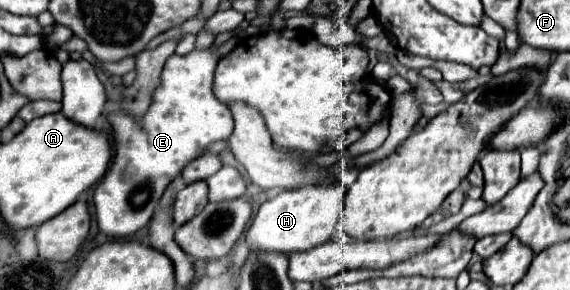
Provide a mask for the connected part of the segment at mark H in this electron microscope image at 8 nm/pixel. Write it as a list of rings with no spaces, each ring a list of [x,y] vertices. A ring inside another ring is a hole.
[[[336,183],[336,185],[312,185],[304,189],[292,189],[292,191],[282,191],[274,199],[266,201],[250,229],[246,231],[246,247],[248,251],[264,251],[264,253],[282,253],[290,255],[296,251],[308,251],[316,245],[322,245],[330,241],[334,235],[334,227],[338,223],[340,211],[344,207],[344,195],[346,195],[346,185]]]

